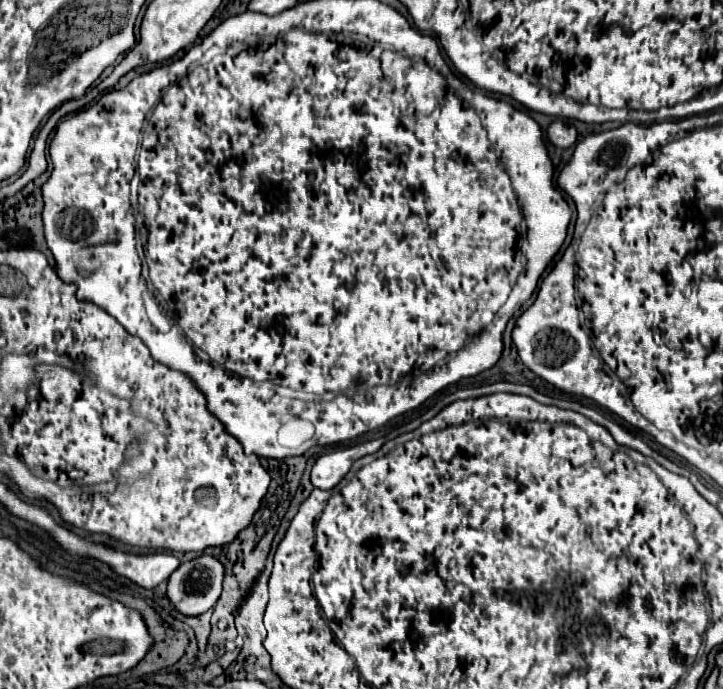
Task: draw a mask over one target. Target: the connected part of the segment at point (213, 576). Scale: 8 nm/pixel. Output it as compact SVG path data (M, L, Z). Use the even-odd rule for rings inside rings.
M213 556L183 562L167 582L167 598L183 616L199 616L215 606L221 596L223 566Z

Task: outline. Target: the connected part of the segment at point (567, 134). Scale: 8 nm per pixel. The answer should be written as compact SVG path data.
M555 120L547 128L547 138L557 148L569 148L577 140L577 130L575 130L575 126L571 126L563 120Z

